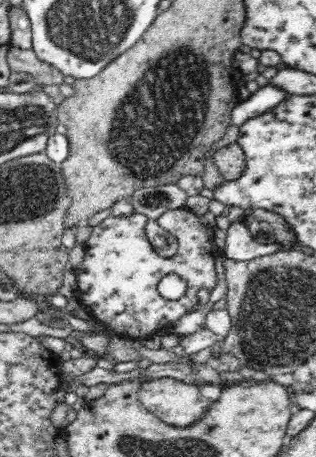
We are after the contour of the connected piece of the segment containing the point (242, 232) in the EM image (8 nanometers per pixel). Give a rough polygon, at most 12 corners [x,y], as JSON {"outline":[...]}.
{"outline":[[248,219],[226,230],[226,259],[243,262],[280,250],[255,242]]}

